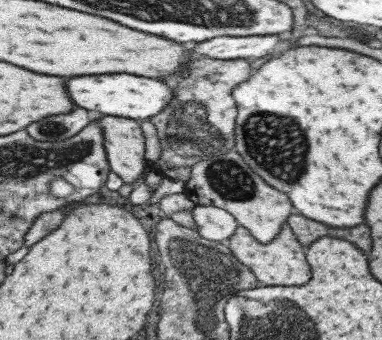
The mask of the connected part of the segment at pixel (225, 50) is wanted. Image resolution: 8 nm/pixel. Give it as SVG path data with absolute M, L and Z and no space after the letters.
M217 36L191 45L191 56L211 56L219 60L261 58L276 49L283 36Z

